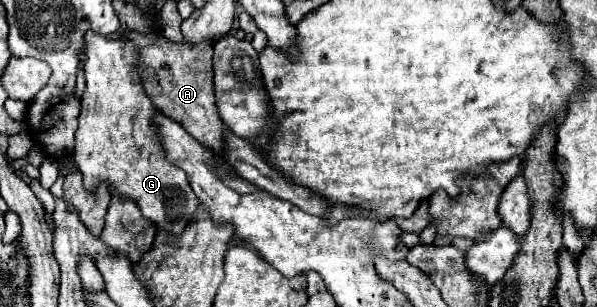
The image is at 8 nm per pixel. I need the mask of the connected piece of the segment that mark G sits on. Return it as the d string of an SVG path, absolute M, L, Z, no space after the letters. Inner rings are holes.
M93 31L85 33L87 61L85 61L83 71L85 71L87 89L81 97L83 109L81 109L81 115L79 115L79 129L75 133L73 161L83 175L85 189L95 193L97 187L101 183L105 183L107 189L111 193L115 193L117 197L135 201L139 205L141 213L157 229L173 233L173 235L181 235L185 231L185 225L189 225L193 213L197 211L199 199L193 193L185 173L165 159L159 135L155 133L153 121L151 121L153 111L157 111L157 107L147 97L147 93L141 85L141 77L139 77L139 69L137 69L137 49L139 47L133 45L131 41L123 41L123 39L107 41L103 35L95 35Z

